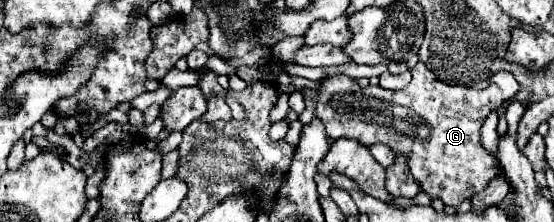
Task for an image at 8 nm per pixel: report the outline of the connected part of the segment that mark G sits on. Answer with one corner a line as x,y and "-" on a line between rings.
417,62
411,74
413,80
403,90
385,90
381,86
361,88
349,76
325,78
319,86
315,116
323,120
333,140
355,138
365,146
381,142
395,154
407,154
411,174
421,188
431,198
439,198
447,206
457,206
483,190
499,174
497,158
483,148
479,130
491,110
497,110
519,92
519,82
511,72
497,72
485,90
463,88
437,80
423,62

